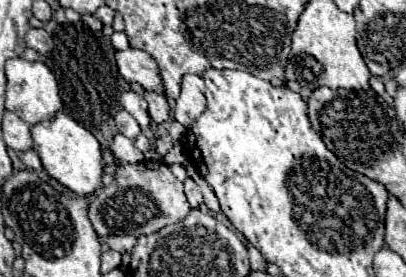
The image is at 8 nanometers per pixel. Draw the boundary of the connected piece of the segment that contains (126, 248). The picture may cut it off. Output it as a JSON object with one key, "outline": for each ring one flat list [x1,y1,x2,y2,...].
{"outline":[[108,235,106,239,108,247,118,251,118,253,130,253,134,243,136,243,136,237,130,237,130,235]]}

